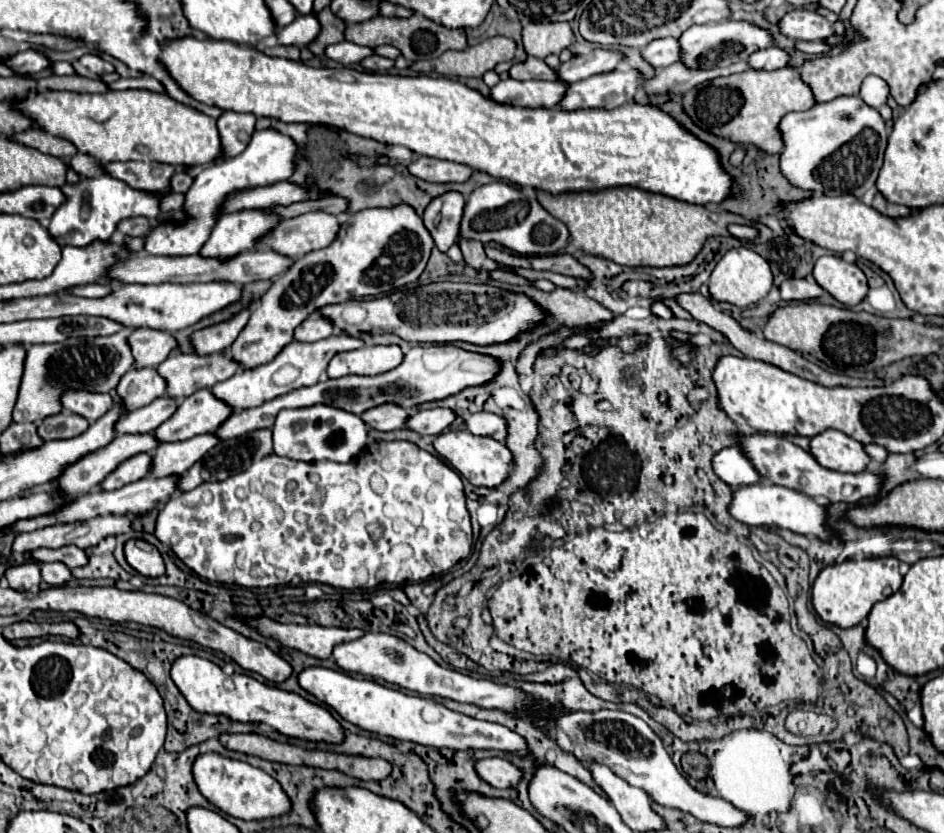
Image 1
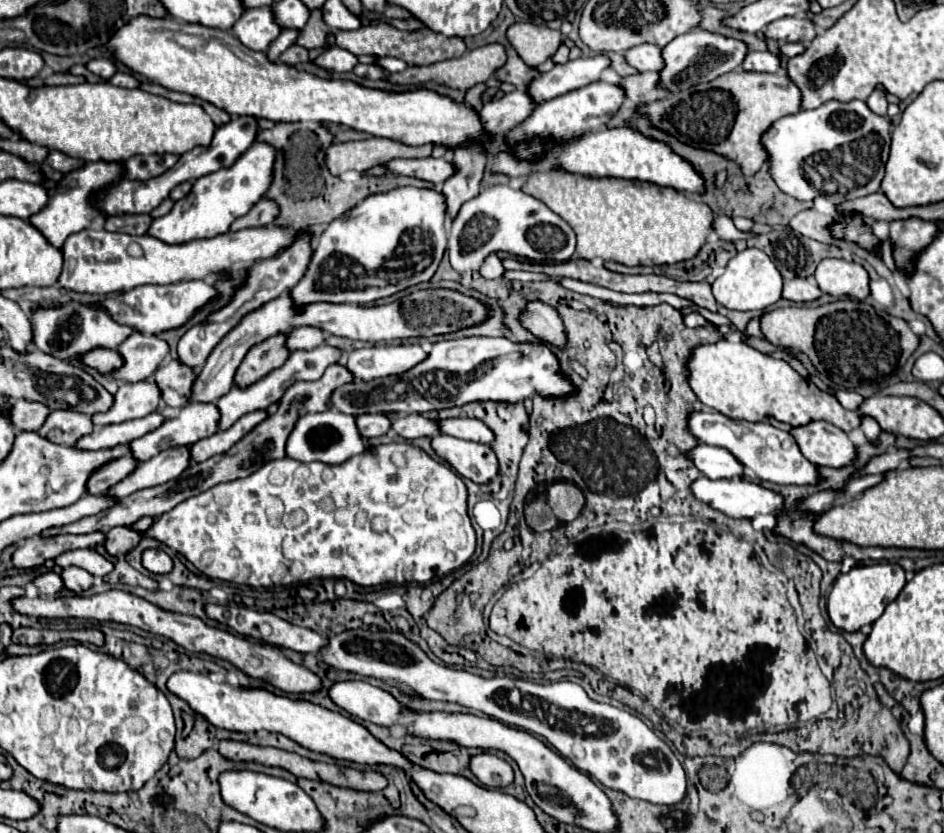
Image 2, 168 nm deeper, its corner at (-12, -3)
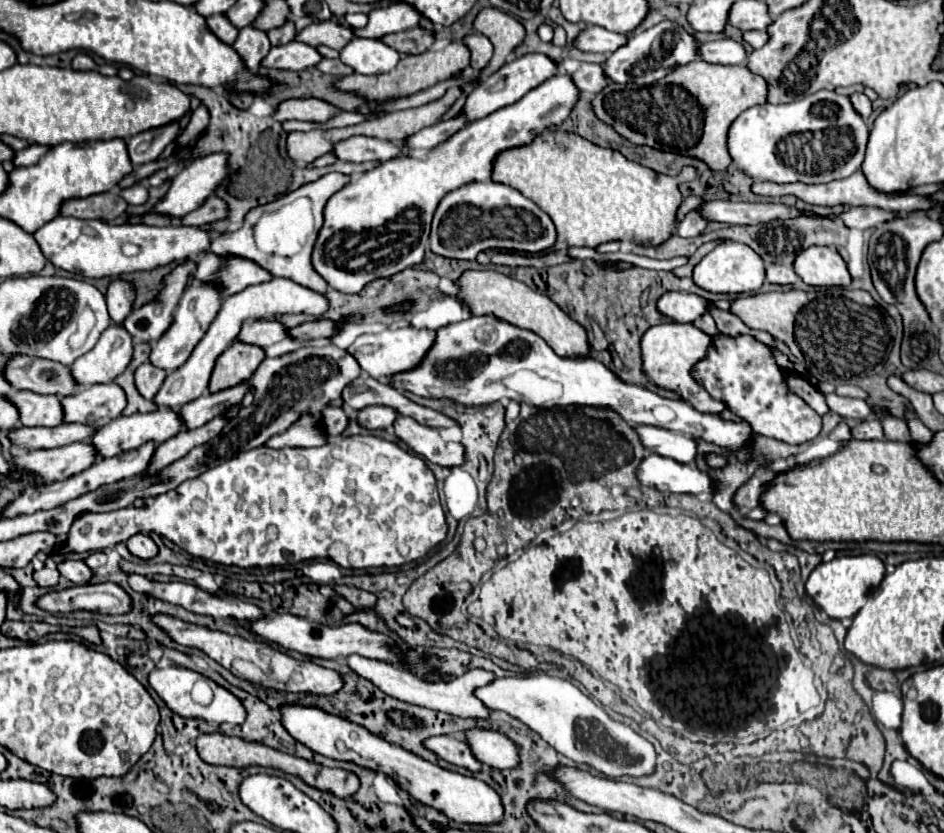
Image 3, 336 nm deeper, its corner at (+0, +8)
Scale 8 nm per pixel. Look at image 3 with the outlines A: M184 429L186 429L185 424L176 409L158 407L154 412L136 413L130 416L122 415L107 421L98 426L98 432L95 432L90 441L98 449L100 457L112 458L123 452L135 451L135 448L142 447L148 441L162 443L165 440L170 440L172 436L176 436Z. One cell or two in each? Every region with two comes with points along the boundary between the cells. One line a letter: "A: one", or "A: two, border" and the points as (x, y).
A: one

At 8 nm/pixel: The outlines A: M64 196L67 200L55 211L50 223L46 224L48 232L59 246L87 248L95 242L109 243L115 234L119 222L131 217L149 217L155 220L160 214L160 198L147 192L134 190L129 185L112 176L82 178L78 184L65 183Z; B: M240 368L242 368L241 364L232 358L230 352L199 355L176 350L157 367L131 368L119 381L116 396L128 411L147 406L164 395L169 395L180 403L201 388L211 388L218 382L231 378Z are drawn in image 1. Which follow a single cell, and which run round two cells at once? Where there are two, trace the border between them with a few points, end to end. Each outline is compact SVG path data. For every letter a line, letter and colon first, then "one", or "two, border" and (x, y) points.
A: one
B: two, border (156, 367), (156, 371), (166, 381), (166, 394)

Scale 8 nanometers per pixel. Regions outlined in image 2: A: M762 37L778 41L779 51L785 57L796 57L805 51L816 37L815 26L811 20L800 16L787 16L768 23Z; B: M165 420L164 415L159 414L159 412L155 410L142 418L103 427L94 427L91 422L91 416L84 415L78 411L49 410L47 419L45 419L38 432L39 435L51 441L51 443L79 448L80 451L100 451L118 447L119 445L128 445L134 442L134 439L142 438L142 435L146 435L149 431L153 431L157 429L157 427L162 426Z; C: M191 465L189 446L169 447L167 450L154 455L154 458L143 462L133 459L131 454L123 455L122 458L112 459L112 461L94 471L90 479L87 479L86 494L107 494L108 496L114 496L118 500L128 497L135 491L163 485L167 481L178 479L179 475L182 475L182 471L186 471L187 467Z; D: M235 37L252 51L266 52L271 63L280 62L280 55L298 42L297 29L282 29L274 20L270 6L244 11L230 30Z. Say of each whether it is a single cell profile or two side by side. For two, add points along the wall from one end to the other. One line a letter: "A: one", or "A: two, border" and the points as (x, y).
A: two, border (779, 44), (786, 41), (795, 41), (801, 42), (805, 46)
B: two, border (94, 427), (89, 433), (84, 434), (74, 446)
C: two, border (138, 462), (132, 471), (116, 482), (106, 493)
D: two, border (282, 29), (269, 44), (266, 52)

